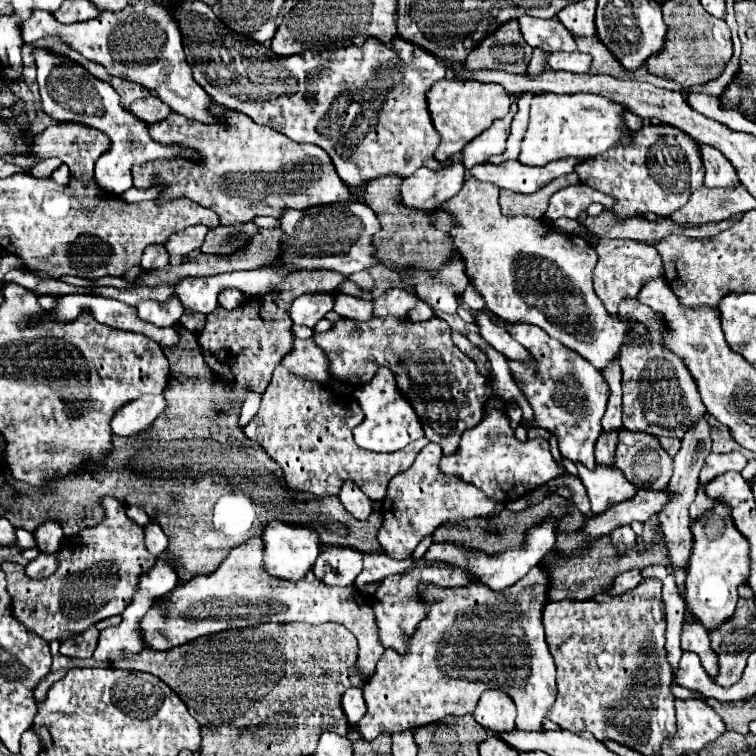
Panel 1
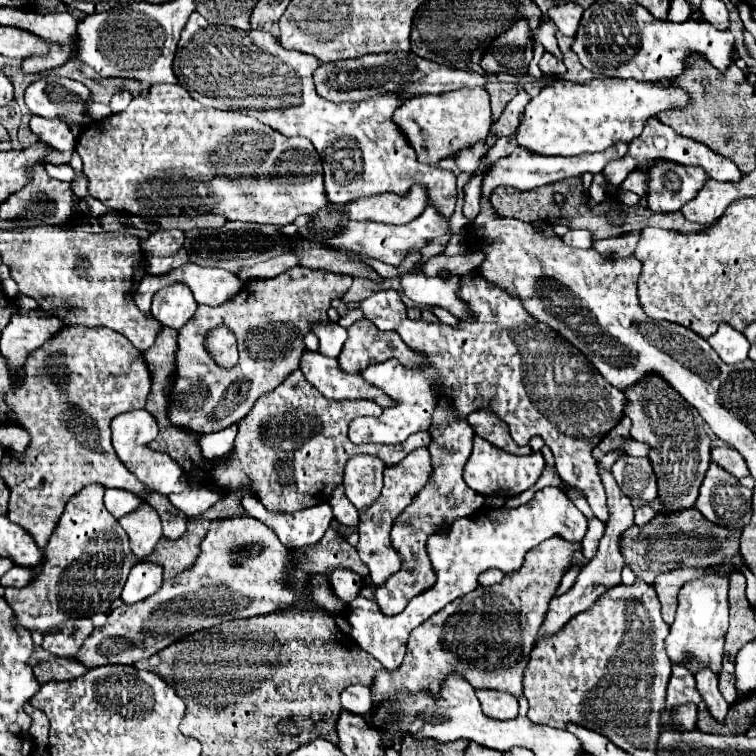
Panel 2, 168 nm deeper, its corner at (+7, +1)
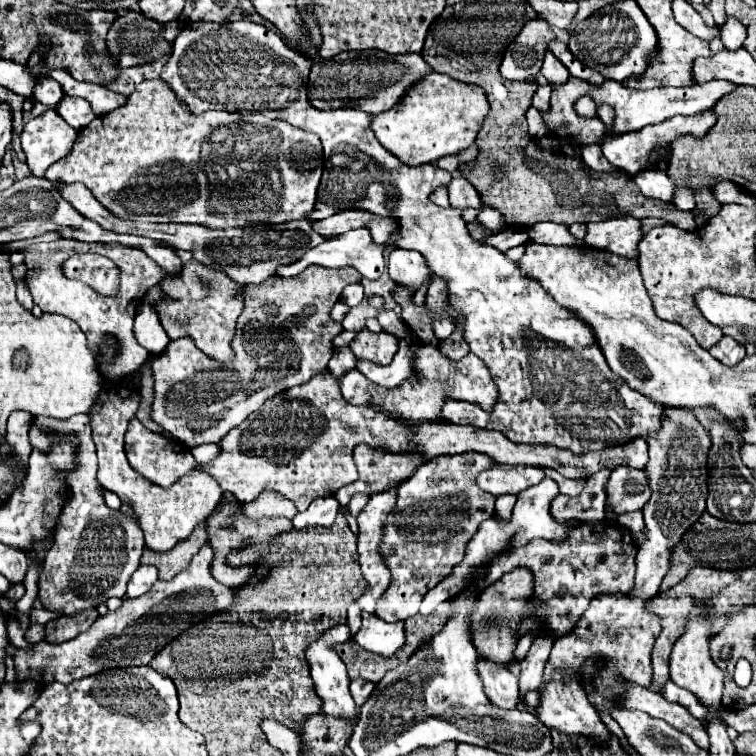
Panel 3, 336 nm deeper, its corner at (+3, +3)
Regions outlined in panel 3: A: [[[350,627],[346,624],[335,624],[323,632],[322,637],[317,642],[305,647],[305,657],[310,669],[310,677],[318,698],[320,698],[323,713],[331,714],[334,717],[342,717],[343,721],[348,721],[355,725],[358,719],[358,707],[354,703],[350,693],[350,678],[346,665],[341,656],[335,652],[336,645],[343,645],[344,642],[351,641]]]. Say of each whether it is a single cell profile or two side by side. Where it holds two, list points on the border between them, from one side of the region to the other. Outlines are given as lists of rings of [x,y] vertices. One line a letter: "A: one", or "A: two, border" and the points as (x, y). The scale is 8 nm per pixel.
A: one

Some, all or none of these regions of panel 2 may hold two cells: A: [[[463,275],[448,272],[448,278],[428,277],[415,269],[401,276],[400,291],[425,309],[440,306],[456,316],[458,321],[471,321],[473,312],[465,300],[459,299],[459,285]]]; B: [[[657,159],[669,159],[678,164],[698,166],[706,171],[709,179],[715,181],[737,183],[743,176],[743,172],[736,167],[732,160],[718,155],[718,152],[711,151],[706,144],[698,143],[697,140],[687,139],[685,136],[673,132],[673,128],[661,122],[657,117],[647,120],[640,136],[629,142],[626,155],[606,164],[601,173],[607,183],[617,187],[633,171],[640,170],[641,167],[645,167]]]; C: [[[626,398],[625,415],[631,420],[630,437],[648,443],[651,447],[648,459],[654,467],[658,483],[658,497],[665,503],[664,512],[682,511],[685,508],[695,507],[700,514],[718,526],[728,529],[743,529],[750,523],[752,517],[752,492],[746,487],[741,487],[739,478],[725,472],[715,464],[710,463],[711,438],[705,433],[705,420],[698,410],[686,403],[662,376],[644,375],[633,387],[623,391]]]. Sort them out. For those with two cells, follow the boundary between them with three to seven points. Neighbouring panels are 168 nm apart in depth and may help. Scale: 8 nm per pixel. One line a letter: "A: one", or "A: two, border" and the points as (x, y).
A: one
B: one
C: two, border (711, 465), (707, 468), (699, 485), (698, 495), (694, 502), (695, 506)

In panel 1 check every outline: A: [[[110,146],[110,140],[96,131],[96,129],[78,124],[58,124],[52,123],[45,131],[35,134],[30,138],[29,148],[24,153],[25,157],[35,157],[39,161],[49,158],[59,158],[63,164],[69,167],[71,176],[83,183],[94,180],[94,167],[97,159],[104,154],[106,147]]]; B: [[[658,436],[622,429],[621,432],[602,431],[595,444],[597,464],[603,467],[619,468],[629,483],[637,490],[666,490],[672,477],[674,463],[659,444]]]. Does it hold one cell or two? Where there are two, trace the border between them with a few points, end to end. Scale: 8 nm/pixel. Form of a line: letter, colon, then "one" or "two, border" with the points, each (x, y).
A: one
B: two, border (618, 432), (614, 460), (616, 467)

